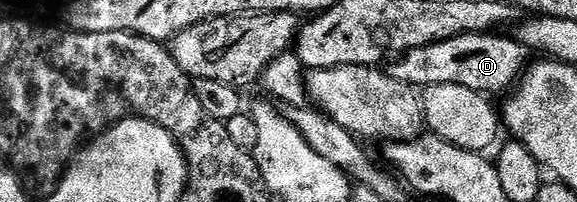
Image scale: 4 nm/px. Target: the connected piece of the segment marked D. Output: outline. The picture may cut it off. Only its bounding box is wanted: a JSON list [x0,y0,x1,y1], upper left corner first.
[389,33,529,97]

